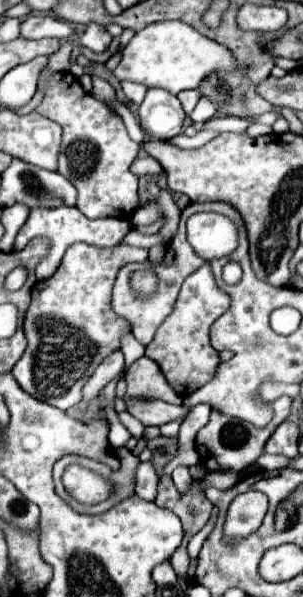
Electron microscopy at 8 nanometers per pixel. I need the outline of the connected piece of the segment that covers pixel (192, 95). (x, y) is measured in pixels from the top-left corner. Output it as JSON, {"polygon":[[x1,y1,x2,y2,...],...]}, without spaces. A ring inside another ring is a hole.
{"polygon":[[194,89,194,91,180,91,180,93,178,93,178,99,180,99,180,103,182,103,186,115,190,115,192,109,194,109,194,105,196,105,198,91,196,91,196,89]]}

